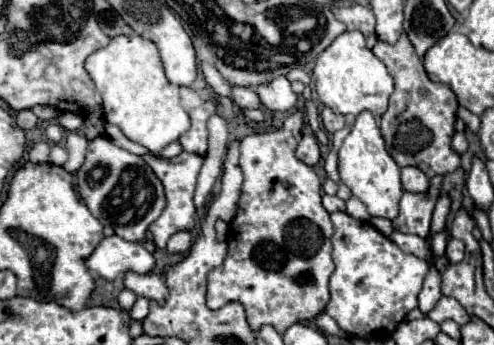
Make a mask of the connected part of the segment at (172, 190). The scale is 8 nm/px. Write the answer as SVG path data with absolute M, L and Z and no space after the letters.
M148 152L148 154L142 154L142 158L144 158L144 162L148 162L148 166L160 178L160 182L164 186L164 194L166 194L166 208L164 208L164 212L148 228L150 234L152 234L152 240L156 244L156 248L164 250L168 238L174 232L188 230L188 228L194 226L194 214L190 214L190 202L192 202L192 194L194 194L194 188L196 188L196 178L198 178L200 168L204 164L204 156L182 152L176 158L162 158L162 156L156 156L156 154Z

